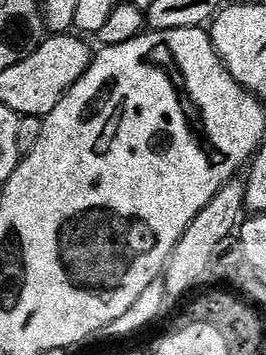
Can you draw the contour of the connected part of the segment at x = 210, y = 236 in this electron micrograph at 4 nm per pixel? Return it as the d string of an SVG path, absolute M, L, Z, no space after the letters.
M234 180L223 188L219 188L219 192L211 196L211 204L207 204L207 208L203 208L203 212L199 212L199 216L191 220L187 232L177 241L177 246L170 254L163 271L166 292L170 299L181 298L192 286L200 284L201 277L209 270L209 265L214 265L215 244L219 244L224 237L231 237L235 234L242 221L244 210L245 184L244 181Z

